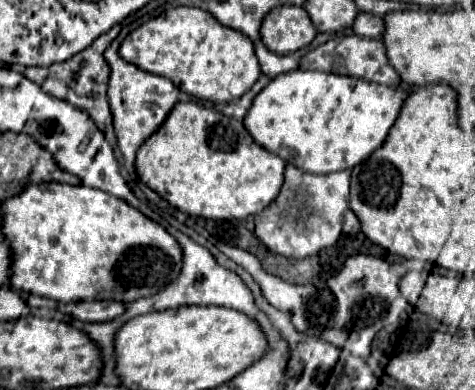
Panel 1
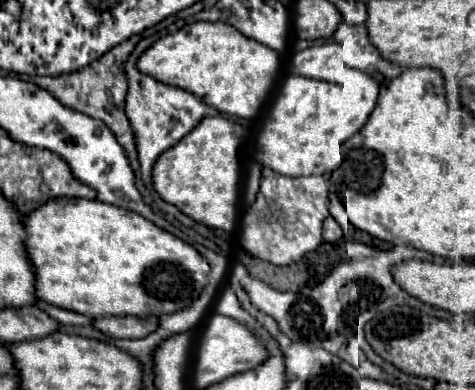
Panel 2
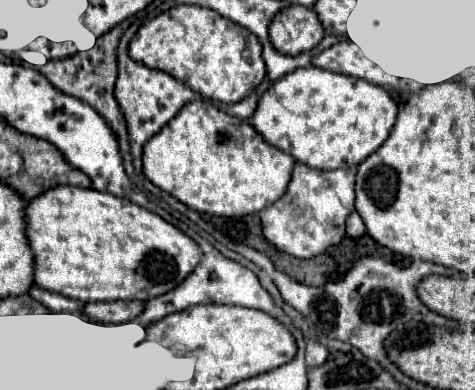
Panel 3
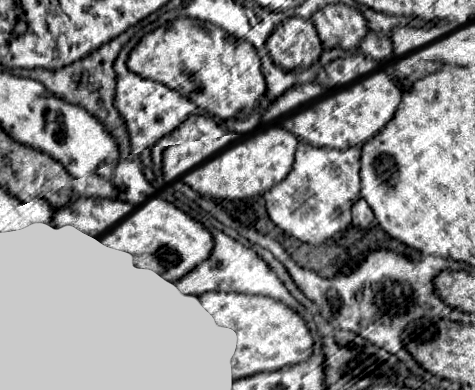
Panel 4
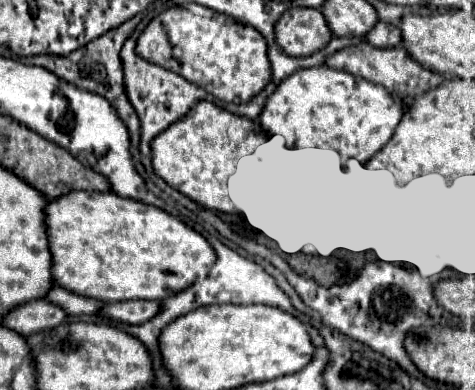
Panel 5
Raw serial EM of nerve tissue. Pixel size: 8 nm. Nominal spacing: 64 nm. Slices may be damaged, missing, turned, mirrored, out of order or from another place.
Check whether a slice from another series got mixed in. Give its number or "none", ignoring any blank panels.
none

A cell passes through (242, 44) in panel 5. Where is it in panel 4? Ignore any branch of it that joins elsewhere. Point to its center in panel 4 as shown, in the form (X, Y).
(209, 68)

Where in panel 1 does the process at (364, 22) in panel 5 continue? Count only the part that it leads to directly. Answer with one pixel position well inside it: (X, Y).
(331, 11)

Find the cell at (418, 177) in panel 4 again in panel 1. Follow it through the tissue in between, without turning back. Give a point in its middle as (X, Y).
(473, 204)

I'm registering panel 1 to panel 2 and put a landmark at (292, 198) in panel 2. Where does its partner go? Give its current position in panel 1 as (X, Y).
(318, 193)

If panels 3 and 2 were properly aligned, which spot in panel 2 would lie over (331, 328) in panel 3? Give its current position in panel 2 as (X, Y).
(317, 336)

